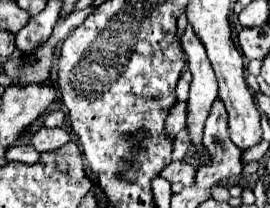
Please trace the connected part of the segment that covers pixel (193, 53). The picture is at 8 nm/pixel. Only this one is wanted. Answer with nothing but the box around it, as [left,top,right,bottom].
[180,23,218,157]

